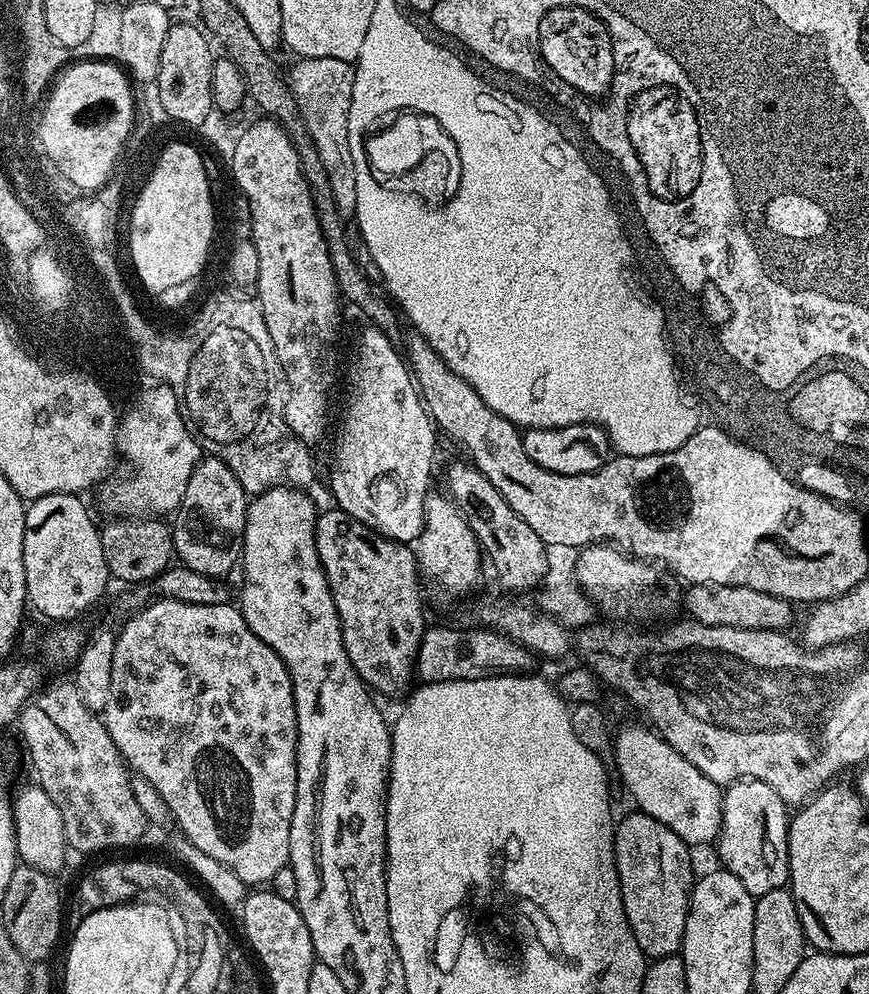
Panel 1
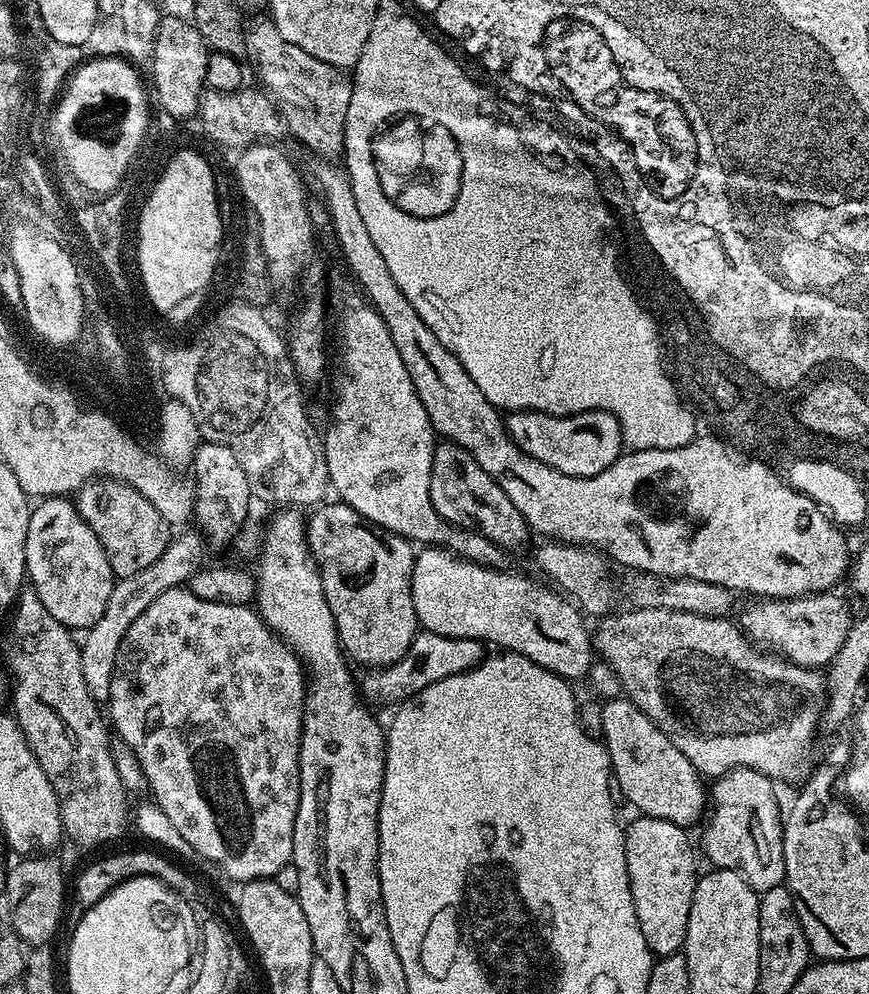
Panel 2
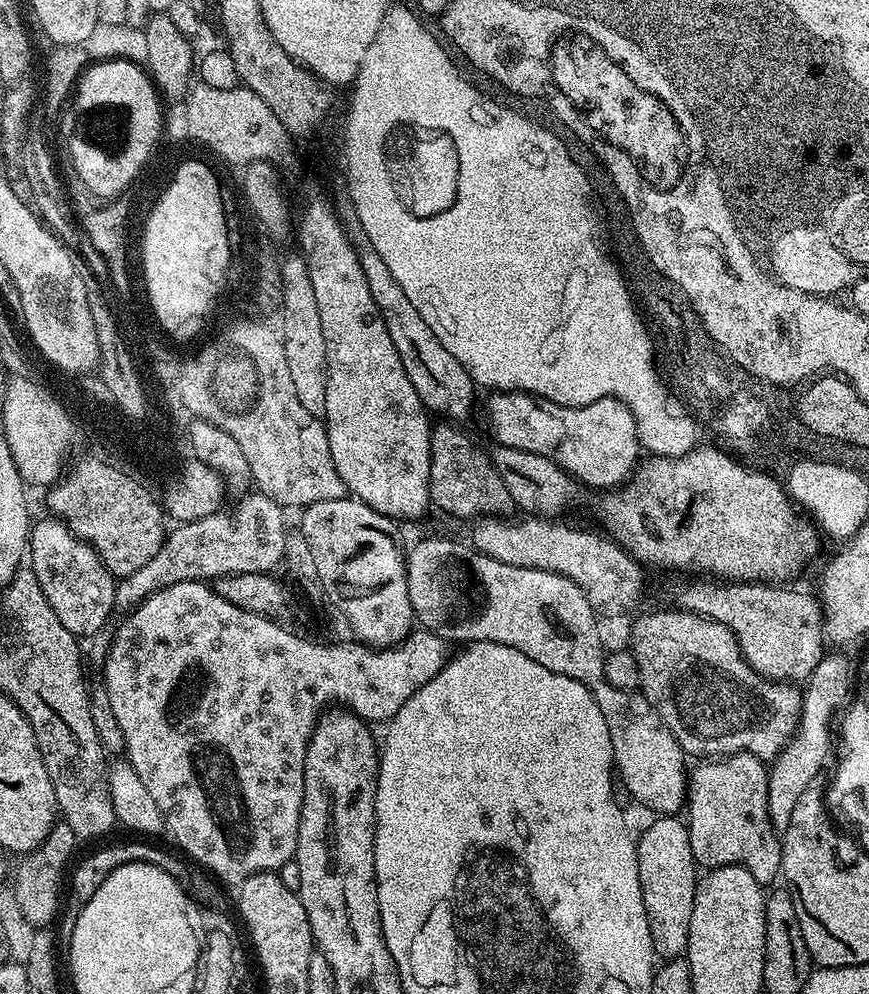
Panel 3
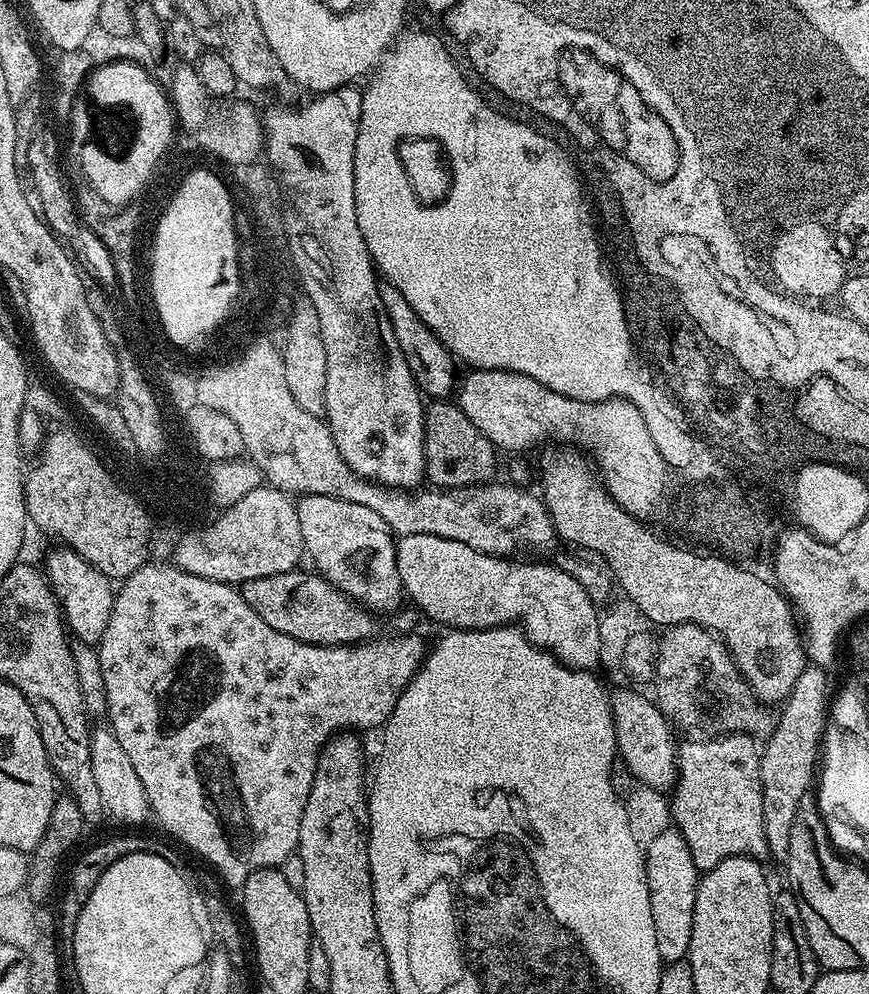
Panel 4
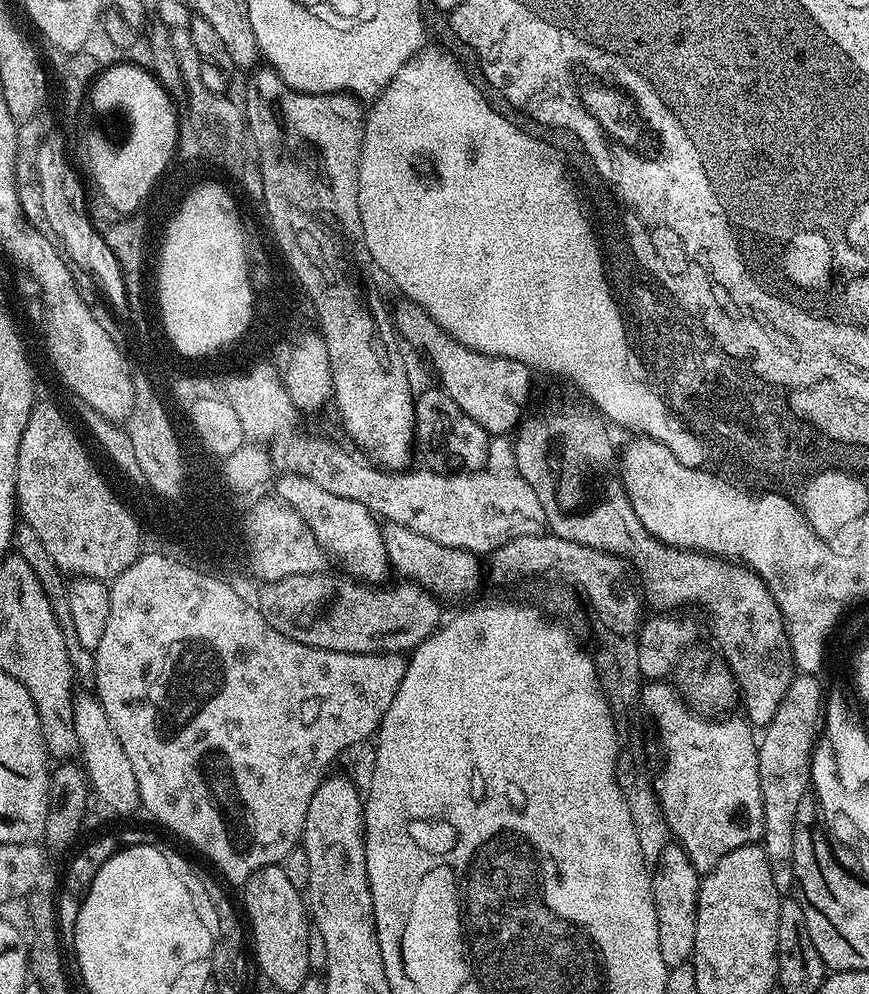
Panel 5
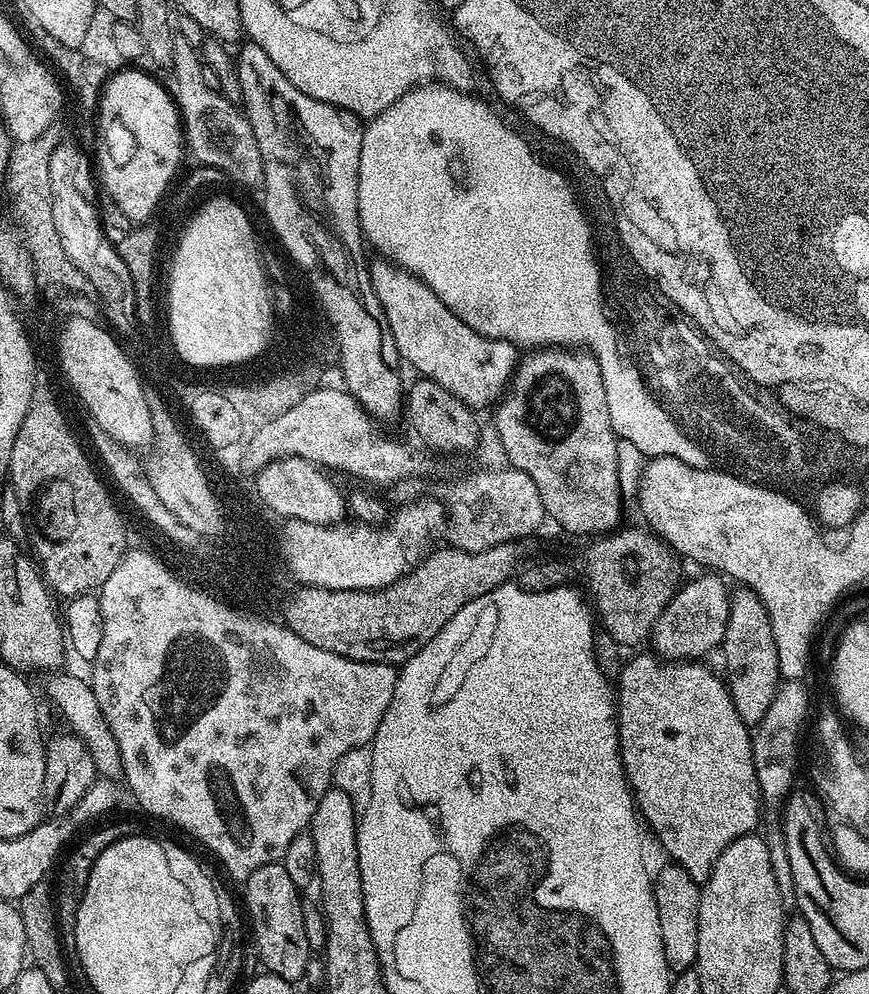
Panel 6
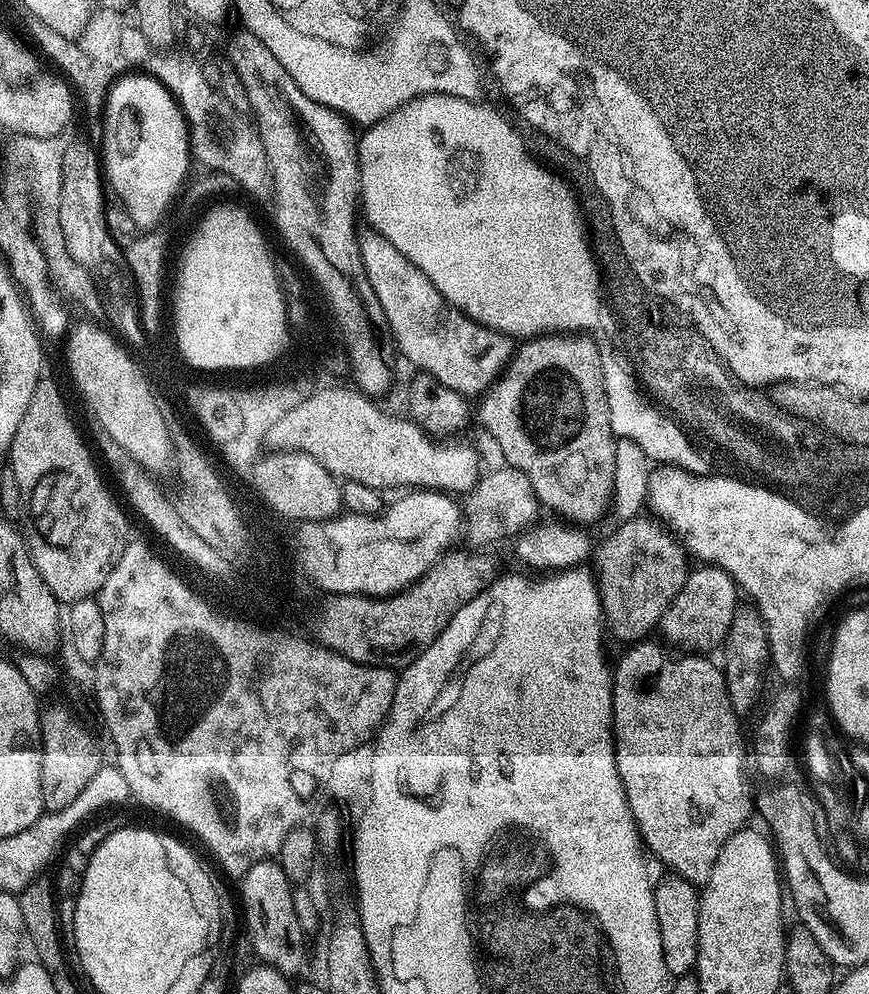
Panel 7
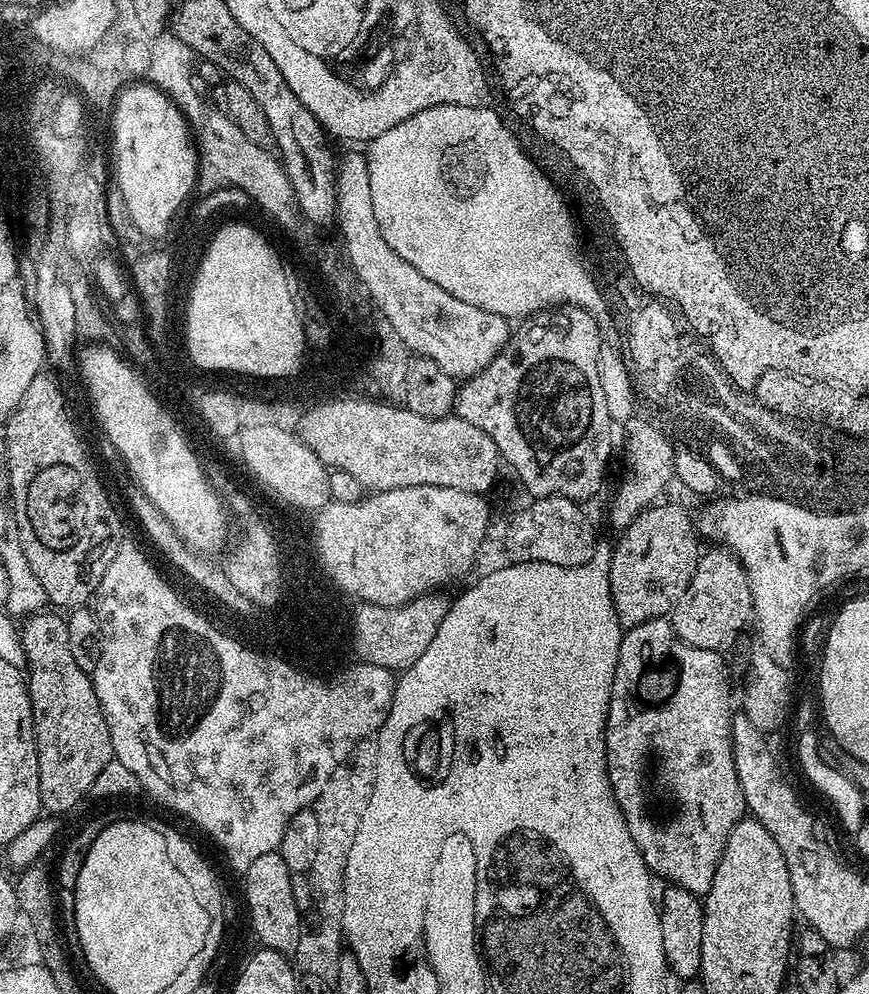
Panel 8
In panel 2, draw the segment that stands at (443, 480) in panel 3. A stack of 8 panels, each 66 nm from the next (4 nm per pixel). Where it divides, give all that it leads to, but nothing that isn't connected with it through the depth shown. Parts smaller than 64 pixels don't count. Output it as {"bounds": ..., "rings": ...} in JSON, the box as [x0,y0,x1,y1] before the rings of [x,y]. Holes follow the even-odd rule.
{"bounds":[430,443,530,548],"rings":[[[437,443],[430,466],[430,502],[436,513],[449,524],[490,538],[499,548],[520,548],[530,537],[528,523],[522,514],[518,514],[518,506],[506,498],[502,486],[478,466],[474,457],[457,444]]]}

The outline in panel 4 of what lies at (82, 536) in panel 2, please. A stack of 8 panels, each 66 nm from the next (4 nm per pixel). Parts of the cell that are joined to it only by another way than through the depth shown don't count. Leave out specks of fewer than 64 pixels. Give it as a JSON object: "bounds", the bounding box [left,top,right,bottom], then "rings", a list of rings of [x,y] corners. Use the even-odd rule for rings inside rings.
{"bounds":[46,546,116,645],"rings":[[[57,546],[48,556],[46,579],[52,585],[52,593],[62,609],[62,619],[67,631],[75,639],[87,644],[99,645],[106,634],[112,607],[116,601],[113,581],[102,575],[90,562],[86,562],[72,548]]]}

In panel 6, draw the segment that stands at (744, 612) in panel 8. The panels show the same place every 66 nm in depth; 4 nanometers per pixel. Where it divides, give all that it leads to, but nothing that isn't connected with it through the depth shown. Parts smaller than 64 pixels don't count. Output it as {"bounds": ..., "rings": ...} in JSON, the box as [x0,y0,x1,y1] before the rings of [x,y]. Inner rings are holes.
{"bounds":[659,575,730,662],"rings":[[[704,575],[708,576],[700,576],[689,584],[687,581],[664,607],[664,613],[661,614],[664,619],[664,652],[659,656],[661,660],[696,662],[704,658],[707,652],[715,648],[717,651],[723,645],[730,614],[730,588],[719,575]]]}

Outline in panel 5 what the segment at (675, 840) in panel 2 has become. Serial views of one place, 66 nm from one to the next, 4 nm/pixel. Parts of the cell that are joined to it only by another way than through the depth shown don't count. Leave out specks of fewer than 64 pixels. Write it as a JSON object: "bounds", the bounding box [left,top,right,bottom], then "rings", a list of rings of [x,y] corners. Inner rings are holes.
{"bounds":[652,842,701,969],"rings":[[[675,842],[661,847],[652,877],[654,910],[658,914],[658,950],[668,969],[689,963],[694,950],[694,934],[698,930],[698,894],[701,873],[690,862],[684,849]]]}

